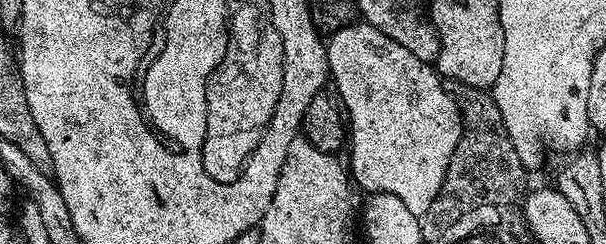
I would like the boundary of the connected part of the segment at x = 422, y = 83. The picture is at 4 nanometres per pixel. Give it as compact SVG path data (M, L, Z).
M364 21L348 23L345 27L339 28L338 31L332 32L328 36L324 62L329 63L329 75L333 78L334 89L332 88L332 90L347 116L347 152L349 151L347 170L352 182L358 188L361 186L363 190L367 191L366 193L374 195L394 194L395 197L399 197L403 201L403 205L410 210L411 214L416 217L424 216L425 211L431 205L431 201L435 201L435 197L447 177L447 169L451 165L455 145L459 145L459 137L461 136L461 114L455 105L455 101L451 101L447 89L443 89L442 76L437 74L433 63L419 61L419 57L415 57L415 53L411 53L411 49L403 49L403 45L399 45L399 41L391 41L391 37L387 37L387 33L375 29L370 23Z

